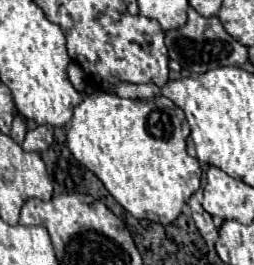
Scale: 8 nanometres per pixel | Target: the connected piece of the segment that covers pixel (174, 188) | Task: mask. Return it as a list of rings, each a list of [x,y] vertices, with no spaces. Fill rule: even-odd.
[[[107,91],[83,95],[83,101],[73,109],[73,119],[66,130],[66,143],[73,157],[103,181],[119,205],[137,219],[145,217],[163,225],[173,223],[189,197],[199,189],[201,165],[185,151],[187,137],[189,123],[185,113],[171,99],[163,95],[151,99],[121,99]]]

